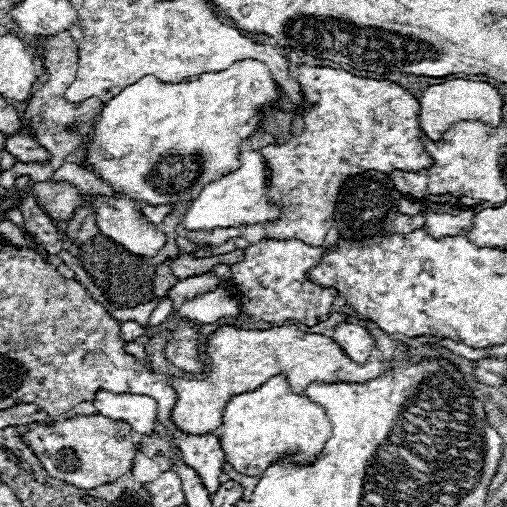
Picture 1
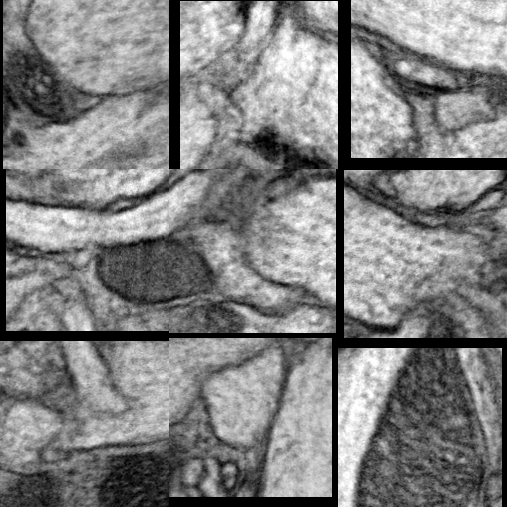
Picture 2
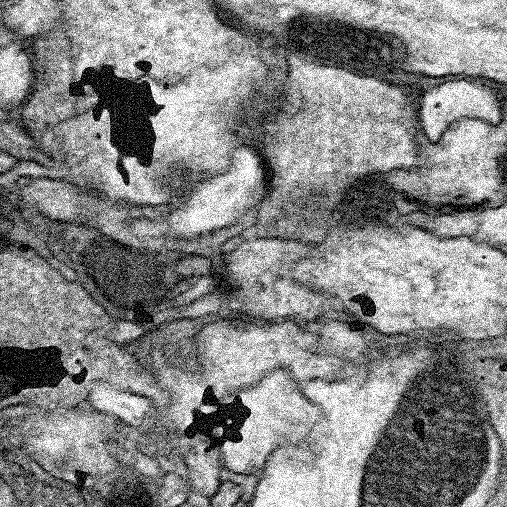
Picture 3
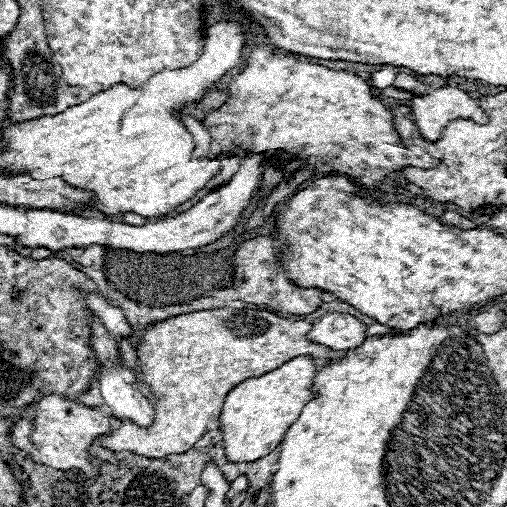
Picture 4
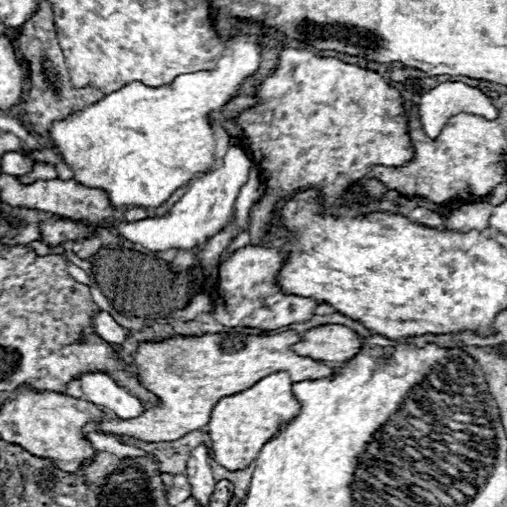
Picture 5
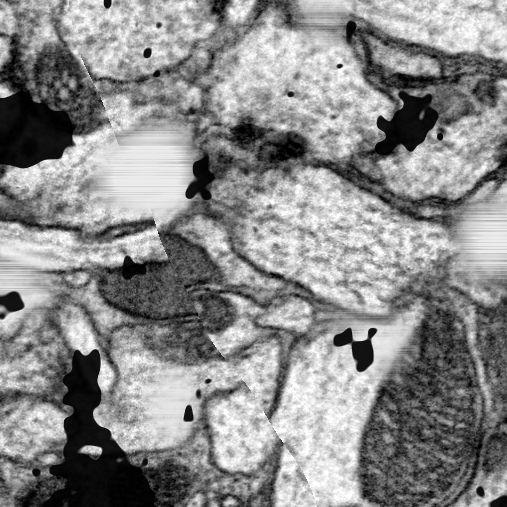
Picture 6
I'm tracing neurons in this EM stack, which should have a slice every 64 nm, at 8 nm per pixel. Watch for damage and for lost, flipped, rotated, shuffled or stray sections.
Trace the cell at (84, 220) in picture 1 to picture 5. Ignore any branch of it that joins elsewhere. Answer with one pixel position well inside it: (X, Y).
(85, 248)

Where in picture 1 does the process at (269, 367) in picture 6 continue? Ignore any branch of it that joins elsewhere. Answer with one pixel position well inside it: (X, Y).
(258, 427)

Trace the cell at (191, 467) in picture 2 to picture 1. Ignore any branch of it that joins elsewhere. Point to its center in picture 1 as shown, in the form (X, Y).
(167, 493)

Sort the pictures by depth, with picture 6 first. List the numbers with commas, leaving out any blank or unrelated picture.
6, 2, 4, 5, 3, 1

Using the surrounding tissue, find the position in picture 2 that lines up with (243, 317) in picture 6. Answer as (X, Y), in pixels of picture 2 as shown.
(249, 326)

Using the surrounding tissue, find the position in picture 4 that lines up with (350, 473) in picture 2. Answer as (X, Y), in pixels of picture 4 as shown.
(376, 444)

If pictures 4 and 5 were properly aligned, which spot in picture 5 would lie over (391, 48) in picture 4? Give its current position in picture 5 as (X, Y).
(404, 43)

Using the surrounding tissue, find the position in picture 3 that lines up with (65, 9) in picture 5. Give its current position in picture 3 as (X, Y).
(74, 16)

